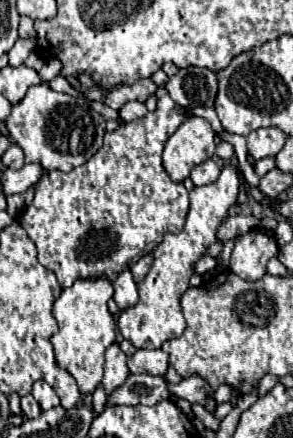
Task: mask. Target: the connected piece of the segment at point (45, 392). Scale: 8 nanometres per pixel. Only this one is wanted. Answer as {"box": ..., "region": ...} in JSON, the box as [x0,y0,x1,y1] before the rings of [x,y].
{"box":[31,381,59,411],"region":[[[37,381],[37,383],[33,385],[31,395],[37,399],[37,403],[41,405],[41,409],[43,409],[43,411],[53,409],[53,407],[57,407],[57,405],[59,405],[59,397],[57,397],[55,389],[53,389],[51,385],[47,385],[45,381]]]}

